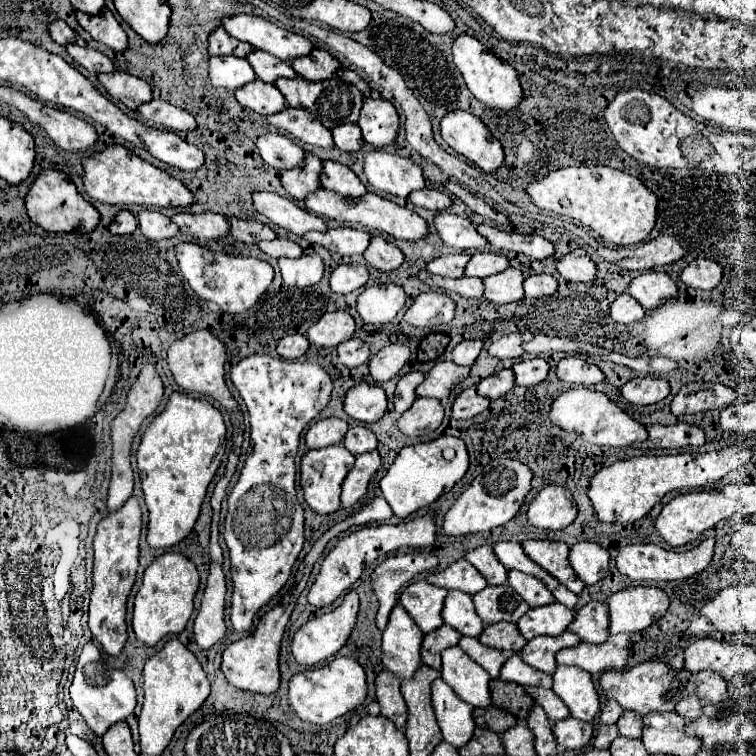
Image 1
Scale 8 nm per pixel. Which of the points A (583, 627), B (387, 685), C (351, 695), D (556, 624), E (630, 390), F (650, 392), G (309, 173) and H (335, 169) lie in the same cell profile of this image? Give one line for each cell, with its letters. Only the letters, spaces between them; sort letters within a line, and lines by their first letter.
A
B
C
D
E F
G
H

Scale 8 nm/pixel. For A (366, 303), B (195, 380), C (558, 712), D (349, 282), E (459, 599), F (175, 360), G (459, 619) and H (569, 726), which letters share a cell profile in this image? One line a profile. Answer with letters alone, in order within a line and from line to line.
A
B F
C
D
E G
H

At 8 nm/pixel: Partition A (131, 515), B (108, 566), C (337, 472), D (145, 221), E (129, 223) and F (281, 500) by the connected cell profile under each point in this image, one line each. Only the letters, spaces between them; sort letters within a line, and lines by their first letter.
A B
C
D
E
F

